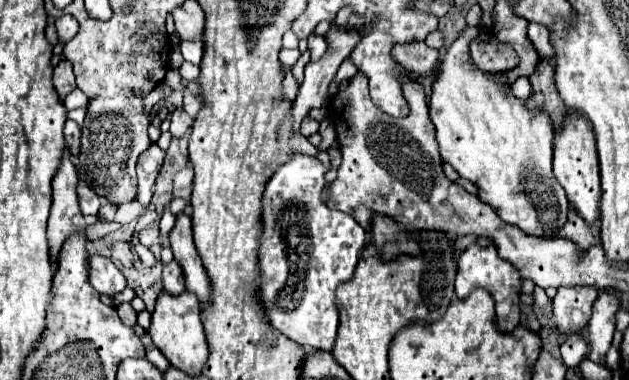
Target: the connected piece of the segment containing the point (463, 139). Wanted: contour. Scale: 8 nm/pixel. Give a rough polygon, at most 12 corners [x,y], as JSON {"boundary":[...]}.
{"boundary":[[467,26],[433,81],[443,161],[533,237],[559,237],[547,113],[479,71]]}

